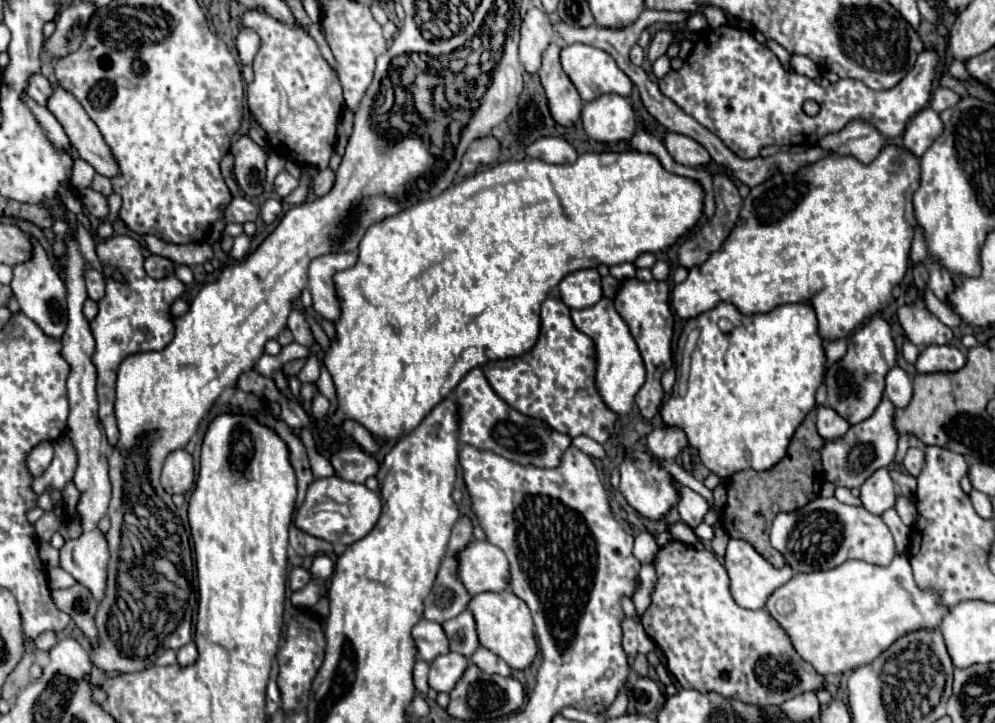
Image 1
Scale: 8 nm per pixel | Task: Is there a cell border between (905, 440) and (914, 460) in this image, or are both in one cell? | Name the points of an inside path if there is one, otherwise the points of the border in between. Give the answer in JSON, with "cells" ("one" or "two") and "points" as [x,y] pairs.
{"cells":"two","points":[[901,466],[904,462],[904,457],[906,456],[908,449],[922,446]]}

